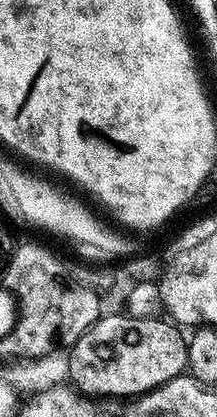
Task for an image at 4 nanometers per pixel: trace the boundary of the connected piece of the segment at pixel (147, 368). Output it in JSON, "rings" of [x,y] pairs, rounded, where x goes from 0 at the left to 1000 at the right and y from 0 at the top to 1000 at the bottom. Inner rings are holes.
{"rings":[[[488,751],[452,763],[438,779],[313,842],[313,914],[396,950],[576,959],[599,950],[659,947],[857,894],[871,873],[862,811],[848,799],[829,801],[839,794],[793,770],[756,760],[599,763],[590,751],[553,751]]]}

